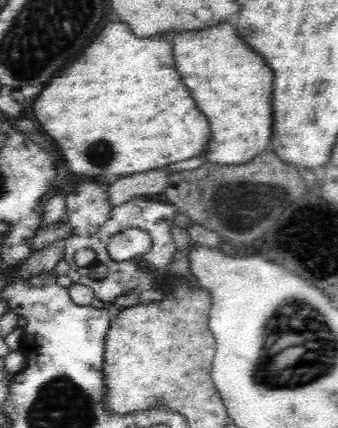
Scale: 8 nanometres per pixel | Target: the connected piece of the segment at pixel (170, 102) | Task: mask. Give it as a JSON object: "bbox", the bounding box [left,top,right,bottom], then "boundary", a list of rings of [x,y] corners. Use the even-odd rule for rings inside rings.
{"bbox":[33,22,212,204],"boundary":[[[108,22],[86,52],[66,70],[66,74],[54,78],[48,88],[38,94],[33,103],[34,114],[65,158],[64,168],[58,172],[58,182],[42,198],[42,204],[47,204],[57,193],[58,186],[66,176],[82,175],[109,180],[130,172],[162,168],[202,154],[212,136],[206,114],[196,106],[196,100],[176,70],[170,34],[136,38],[122,22]]]}

